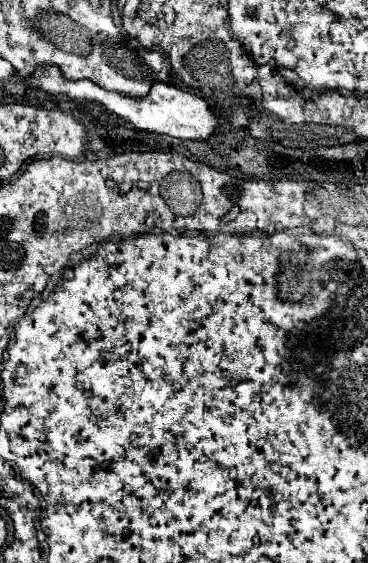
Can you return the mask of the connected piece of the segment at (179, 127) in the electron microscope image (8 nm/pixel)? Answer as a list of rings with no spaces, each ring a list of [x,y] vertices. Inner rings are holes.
[[[162,82],[154,84],[150,94],[144,96],[142,100],[130,100],[117,92],[102,88],[100,104],[107,110],[118,114],[122,120],[134,124],[138,130],[148,130],[148,132],[184,138],[184,140],[208,140],[220,128],[216,114],[212,112],[212,108],[208,106],[208,102],[204,98],[184,92],[170,84],[162,84]]]

